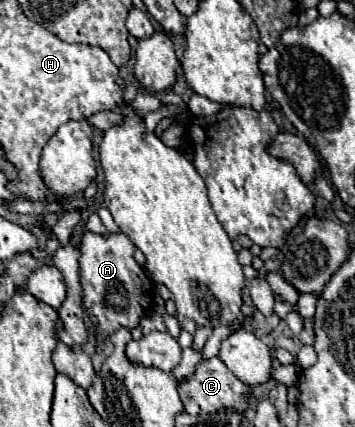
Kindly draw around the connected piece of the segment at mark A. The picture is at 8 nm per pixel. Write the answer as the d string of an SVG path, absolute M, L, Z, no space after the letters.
M85 231L81 237L81 257L79 257L79 275L83 285L83 303L91 311L91 317L97 323L99 339L117 331L119 327L133 329L139 325L139 319L151 309L153 303L153 281L145 271L135 263L133 241L123 233L97 235Z

